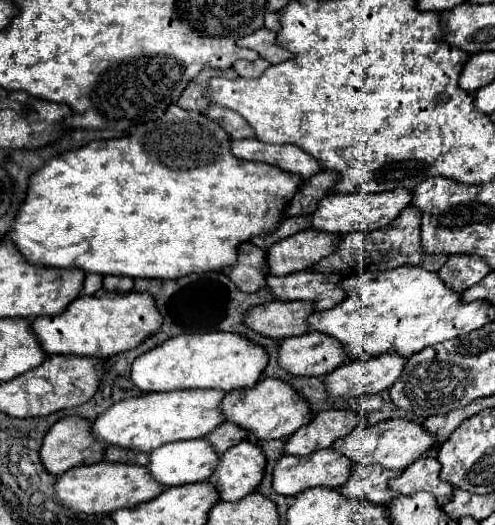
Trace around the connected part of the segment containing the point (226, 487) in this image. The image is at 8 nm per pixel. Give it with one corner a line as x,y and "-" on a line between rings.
245,440
221,456
221,462
211,474
209,484
215,486
221,500
241,500
257,490
263,480
263,470
265,454
261,446

